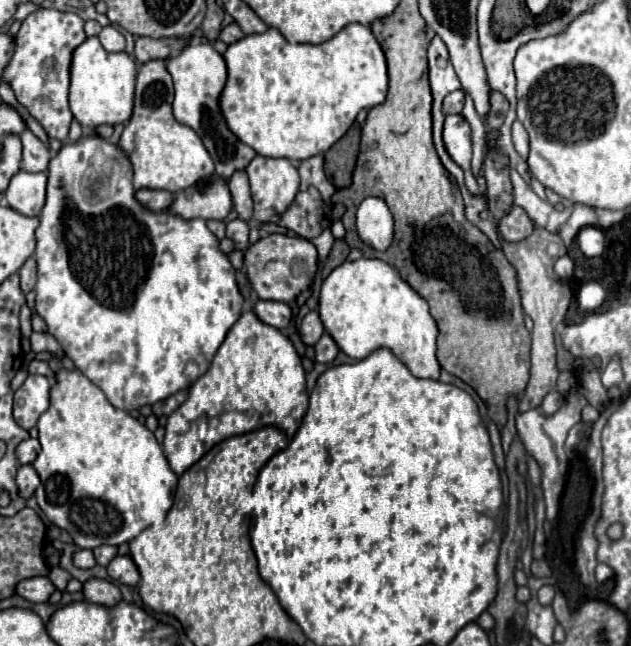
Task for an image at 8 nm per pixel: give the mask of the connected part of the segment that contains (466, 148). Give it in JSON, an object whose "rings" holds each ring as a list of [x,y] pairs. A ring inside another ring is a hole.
{"rings":[[[447,116],[443,126],[443,142],[449,156],[464,170],[465,184],[474,196],[483,196],[476,177],[471,171],[471,130],[463,116]]]}

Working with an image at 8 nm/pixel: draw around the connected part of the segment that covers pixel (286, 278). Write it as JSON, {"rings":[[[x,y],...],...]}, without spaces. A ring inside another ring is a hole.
{"rings":[[[269,234],[249,246],[245,252],[245,268],[251,286],[257,290],[261,300],[293,302],[301,292],[309,290],[315,278],[315,246],[305,238],[289,238],[285,234]],[[277,264],[277,268],[273,268]]]}

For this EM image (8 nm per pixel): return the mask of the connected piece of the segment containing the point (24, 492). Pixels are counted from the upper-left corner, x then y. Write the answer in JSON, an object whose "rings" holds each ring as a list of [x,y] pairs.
{"rings":[[[21,466],[19,468],[19,472],[17,472],[17,486],[19,486],[19,496],[23,500],[33,496],[35,488],[39,486],[39,476],[37,476],[33,466]]]}

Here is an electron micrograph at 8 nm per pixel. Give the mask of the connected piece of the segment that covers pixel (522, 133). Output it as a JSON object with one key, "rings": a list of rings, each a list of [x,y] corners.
{"rings":[[[519,120],[513,122],[513,144],[515,144],[515,150],[519,152],[519,156],[527,158],[527,154],[529,154],[529,136],[527,136],[527,130],[523,128],[523,124]]]}

